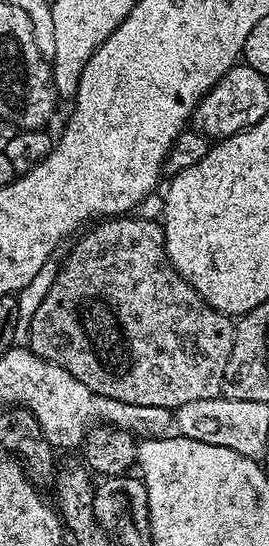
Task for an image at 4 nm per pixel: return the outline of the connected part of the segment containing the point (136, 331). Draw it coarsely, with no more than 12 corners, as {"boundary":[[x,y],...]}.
{"boundary":[[104,220],[62,262],[29,348],[89,391],[220,396],[236,322]]}

